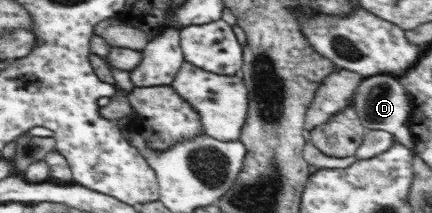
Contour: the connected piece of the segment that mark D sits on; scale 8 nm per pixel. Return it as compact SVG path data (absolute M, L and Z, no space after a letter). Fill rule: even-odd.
M376 75L365 77L355 91L353 108L367 130L385 131L391 133L401 143L409 148L413 146L412 133L407 126L411 110L411 96L401 85L399 79L390 75Z

